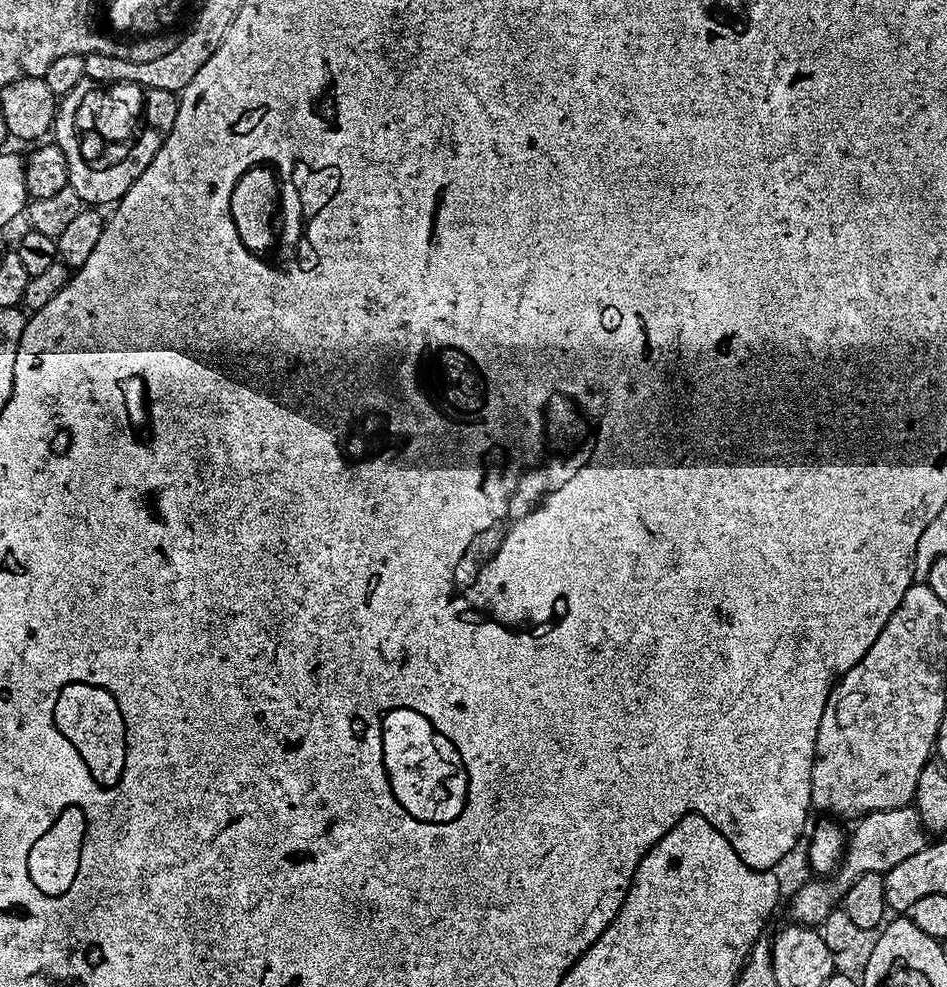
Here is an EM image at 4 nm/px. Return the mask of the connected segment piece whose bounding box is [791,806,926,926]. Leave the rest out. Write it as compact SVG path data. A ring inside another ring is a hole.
M912 806L867 812L865 816L859 817L855 824L856 829L847 837L844 855L836 871L827 878L812 878L816 880L802 885L793 894L791 919L795 923L818 926L824 921L826 914L832 912L837 903L838 894L850 890L850 886L854 886L854 882L862 878L862 874L886 873L894 866L898 866L898 862L910 858L910 854L918 854L918 850L926 847L926 833L920 821L920 815Z

